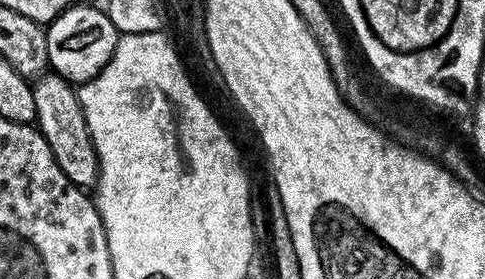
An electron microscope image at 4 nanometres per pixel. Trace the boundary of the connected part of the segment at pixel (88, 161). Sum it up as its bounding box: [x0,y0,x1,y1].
[31,73,99,188]

